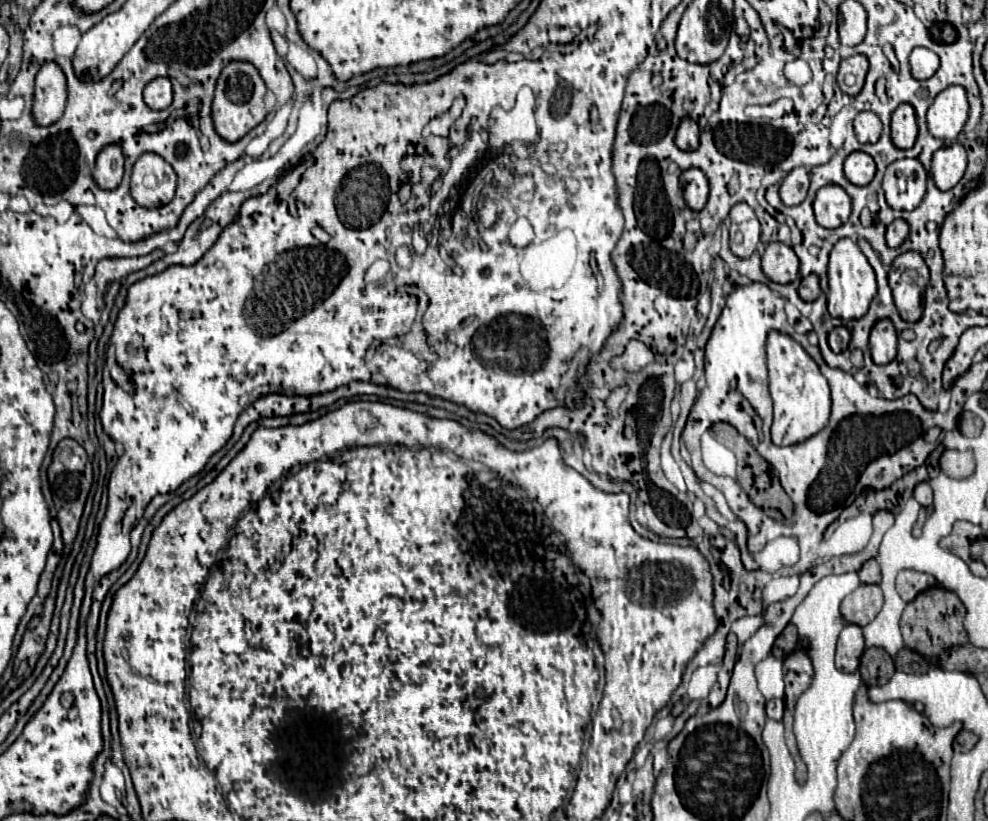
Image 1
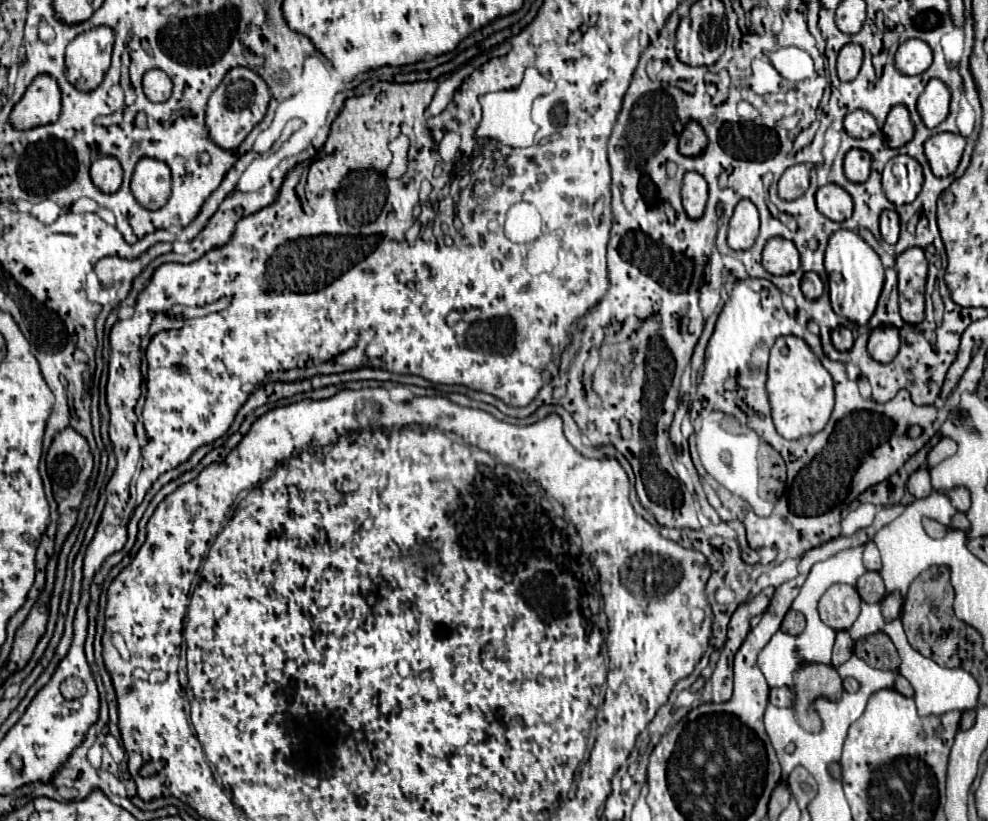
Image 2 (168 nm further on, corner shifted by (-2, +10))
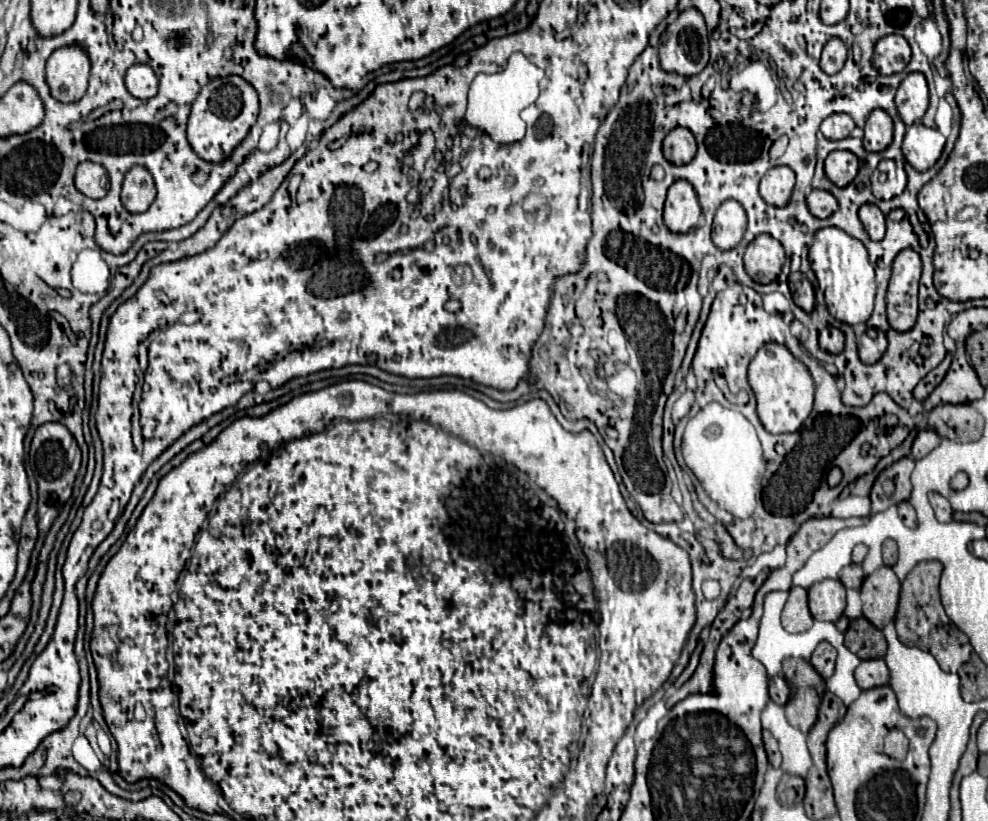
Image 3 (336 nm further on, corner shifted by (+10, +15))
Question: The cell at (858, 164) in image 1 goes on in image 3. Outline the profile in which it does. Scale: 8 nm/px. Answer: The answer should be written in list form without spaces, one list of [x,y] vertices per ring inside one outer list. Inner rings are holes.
[[[848,150],[830,152],[826,158],[826,176],[836,186],[848,186],[858,174],[858,158]]]

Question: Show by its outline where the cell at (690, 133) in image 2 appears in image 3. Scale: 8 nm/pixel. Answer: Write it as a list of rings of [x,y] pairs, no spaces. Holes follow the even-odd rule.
[[[676,126],[666,138],[664,138],[664,156],[672,164],[686,164],[696,154],[696,140],[694,134],[688,128]]]

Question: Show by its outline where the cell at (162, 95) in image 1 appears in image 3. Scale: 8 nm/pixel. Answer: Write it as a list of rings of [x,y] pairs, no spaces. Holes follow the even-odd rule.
[[[134,64],[126,72],[126,88],[132,96],[146,100],[156,96],[158,92],[158,78],[154,70],[146,64]]]

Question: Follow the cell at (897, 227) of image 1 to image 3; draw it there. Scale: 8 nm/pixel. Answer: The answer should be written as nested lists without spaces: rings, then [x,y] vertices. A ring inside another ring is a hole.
[[[864,204],[858,214],[860,214],[860,220],[862,220],[868,236],[872,240],[882,240],[886,224],[884,224],[884,214],[880,212],[880,208],[874,204]]]

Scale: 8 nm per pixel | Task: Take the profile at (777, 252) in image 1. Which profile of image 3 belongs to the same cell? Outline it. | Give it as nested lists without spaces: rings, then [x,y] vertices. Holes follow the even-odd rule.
[[[760,234],[746,248],[744,268],[752,278],[766,284],[776,280],[784,260],[786,260],[786,254],[782,244],[768,234]]]

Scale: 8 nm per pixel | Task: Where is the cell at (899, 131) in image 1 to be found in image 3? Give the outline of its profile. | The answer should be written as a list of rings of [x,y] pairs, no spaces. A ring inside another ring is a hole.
[[[876,108],[868,116],[866,126],[864,126],[864,148],[868,152],[884,150],[892,142],[892,132],[894,132],[892,118],[888,116],[886,110]]]

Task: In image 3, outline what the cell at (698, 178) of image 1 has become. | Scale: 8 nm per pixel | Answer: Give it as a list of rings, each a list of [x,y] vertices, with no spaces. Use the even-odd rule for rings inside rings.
[[[676,180],[670,190],[664,204],[664,222],[672,232],[688,232],[698,226],[700,222],[700,204],[698,196],[690,182]]]

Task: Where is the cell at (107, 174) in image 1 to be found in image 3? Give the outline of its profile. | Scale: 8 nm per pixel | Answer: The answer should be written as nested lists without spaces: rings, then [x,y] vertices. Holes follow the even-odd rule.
[[[82,162],[78,164],[78,170],[76,170],[76,188],[88,196],[88,198],[104,198],[108,188],[110,188],[110,182],[108,182],[108,172],[104,166],[96,164],[96,162]]]

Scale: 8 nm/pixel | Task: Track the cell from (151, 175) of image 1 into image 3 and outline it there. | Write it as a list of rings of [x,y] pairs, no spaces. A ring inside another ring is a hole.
[[[132,166],[122,184],[122,204],[128,212],[146,212],[156,198],[156,184],[144,166]]]

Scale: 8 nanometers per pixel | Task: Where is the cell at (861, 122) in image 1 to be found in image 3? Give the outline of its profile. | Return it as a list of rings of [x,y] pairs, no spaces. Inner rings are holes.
[[[832,114],[828,116],[822,126],[820,132],[824,134],[824,138],[828,140],[842,140],[846,136],[850,136],[850,132],[856,128],[854,120],[850,114]]]

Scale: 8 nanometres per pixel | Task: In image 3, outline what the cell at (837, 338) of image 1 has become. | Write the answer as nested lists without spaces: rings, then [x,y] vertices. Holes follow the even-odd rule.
[[[827,327],[819,333],[819,346],[830,354],[838,354],[844,350],[844,334],[835,327]]]

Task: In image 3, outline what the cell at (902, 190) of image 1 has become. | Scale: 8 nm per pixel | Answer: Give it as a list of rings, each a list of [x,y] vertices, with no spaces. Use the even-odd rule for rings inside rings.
[[[880,160],[872,174],[872,194],[882,200],[900,196],[906,188],[906,172],[896,166],[894,160]]]

